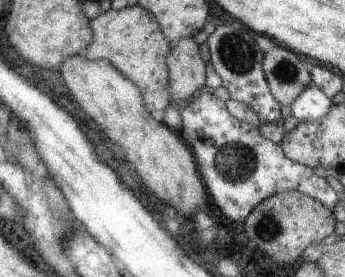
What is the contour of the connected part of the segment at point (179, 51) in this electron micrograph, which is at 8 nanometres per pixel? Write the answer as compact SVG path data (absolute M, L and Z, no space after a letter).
M185 37L172 44L166 65L170 97L181 105L206 84L206 62L201 59L199 45L193 37Z

